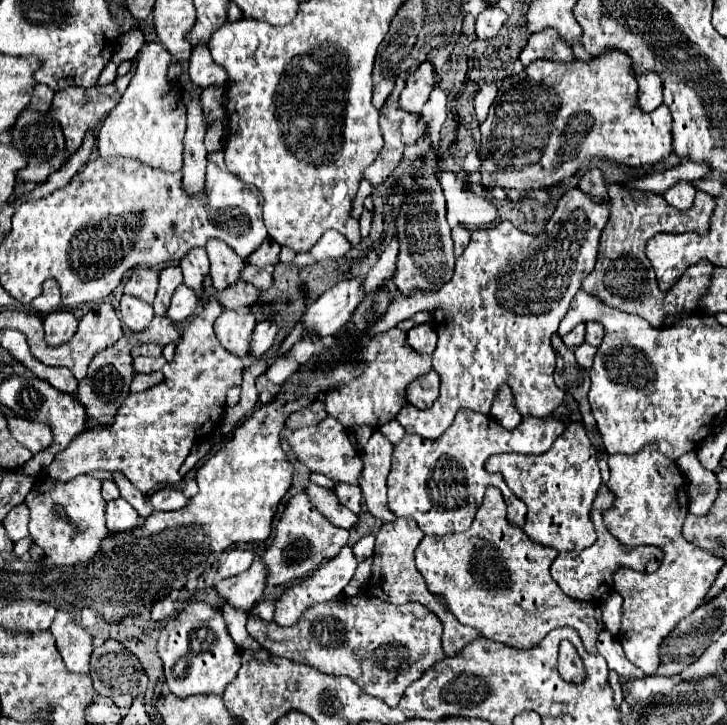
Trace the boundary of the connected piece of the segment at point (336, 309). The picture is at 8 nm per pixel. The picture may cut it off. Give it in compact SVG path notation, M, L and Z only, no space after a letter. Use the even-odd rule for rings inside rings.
M357 279L339 281L327 289L303 315L307 333L321 337L335 335L353 315L357 305L365 299L365 289Z

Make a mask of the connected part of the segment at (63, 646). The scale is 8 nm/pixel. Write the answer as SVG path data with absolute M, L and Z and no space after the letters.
M57 611L51 625L51 633L57 641L57 649L63 657L69 673L89 675L89 657L91 657L91 635L73 623L73 615L67 611Z

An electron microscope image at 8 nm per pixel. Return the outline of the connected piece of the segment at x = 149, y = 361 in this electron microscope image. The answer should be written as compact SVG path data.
M137 357L133 361L133 369L137 373L153 373L153 371L161 371L165 363L167 363L165 357Z

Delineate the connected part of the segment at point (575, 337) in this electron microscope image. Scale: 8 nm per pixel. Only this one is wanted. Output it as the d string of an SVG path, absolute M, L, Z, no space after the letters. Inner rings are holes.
M579 323L579 325L575 325L575 327L563 337L563 341L565 341L567 347L577 347L577 345L583 343L583 337L585 337L585 325Z

